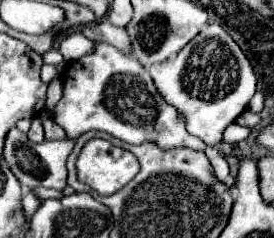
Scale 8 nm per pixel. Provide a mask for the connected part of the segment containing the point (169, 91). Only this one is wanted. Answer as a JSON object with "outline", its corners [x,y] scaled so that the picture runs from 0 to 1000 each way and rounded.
{"outline":[[[799,101],[748,109],[639,244],[617,244],[573,277],[551,277],[544,303],[551,303],[551,328],[566,336],[573,378],[595,395],[595,412],[624,445],[646,445],[661,479],[675,479],[682,555],[734,580],[755,613],[799,605],[814,588],[821,538],[850,521],[880,471],[901,462],[901,437],[931,395],[931,345],[938,345],[901,235],[880,218],[865,176]]]}

